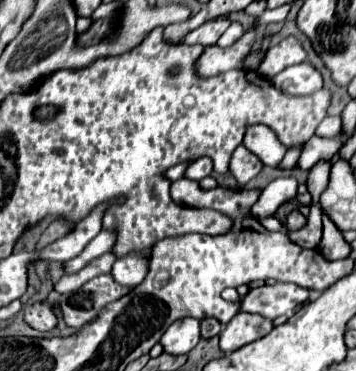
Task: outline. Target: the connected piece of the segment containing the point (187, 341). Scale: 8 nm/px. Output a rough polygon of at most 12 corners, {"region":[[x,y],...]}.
{"region":[[175,321],[159,339],[163,353],[185,355],[201,341],[199,321]]}

